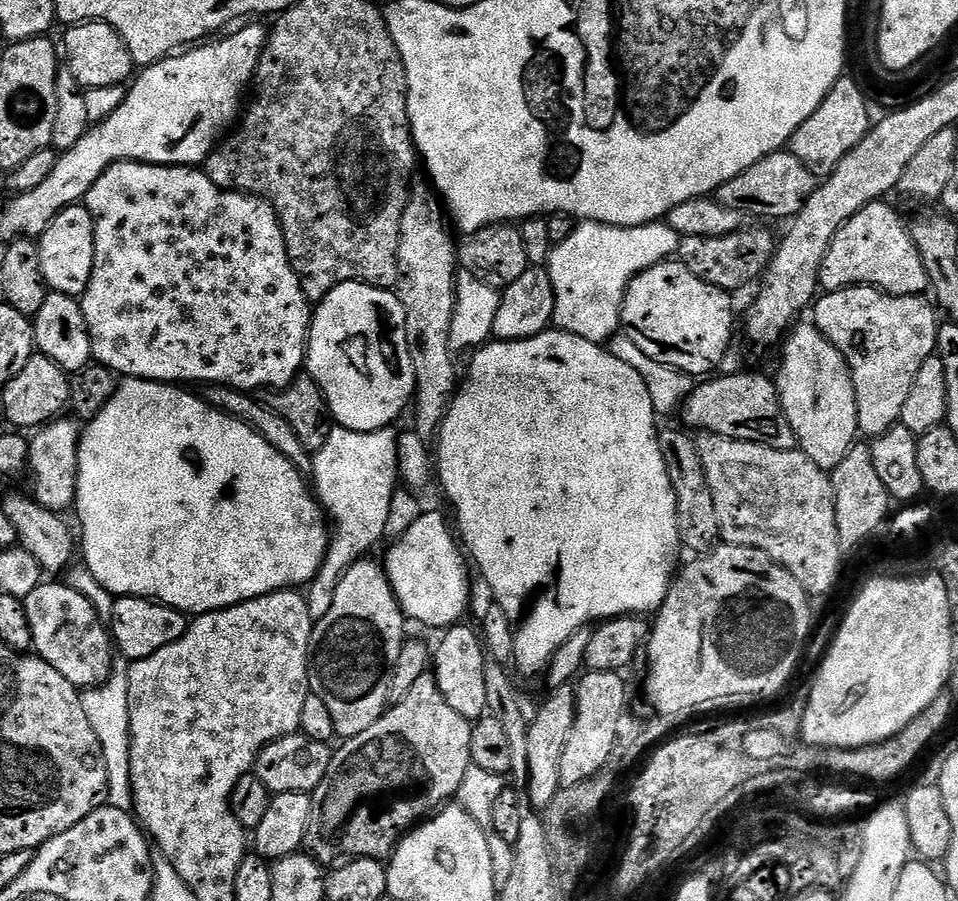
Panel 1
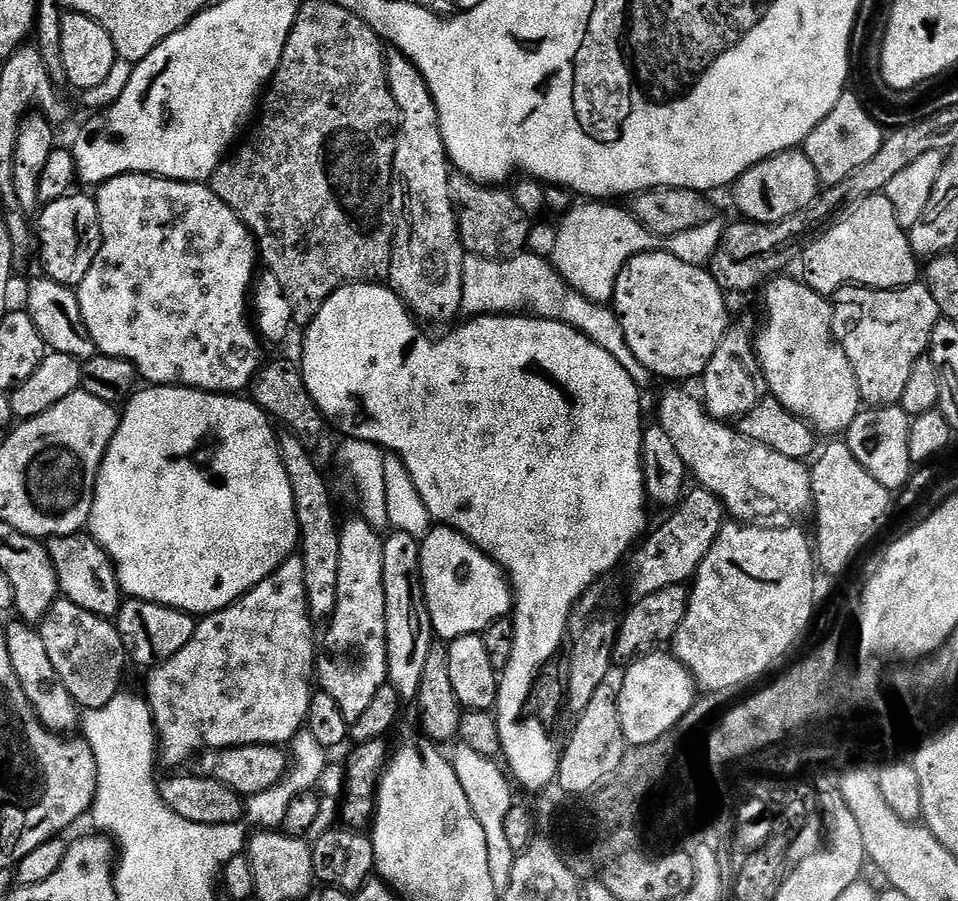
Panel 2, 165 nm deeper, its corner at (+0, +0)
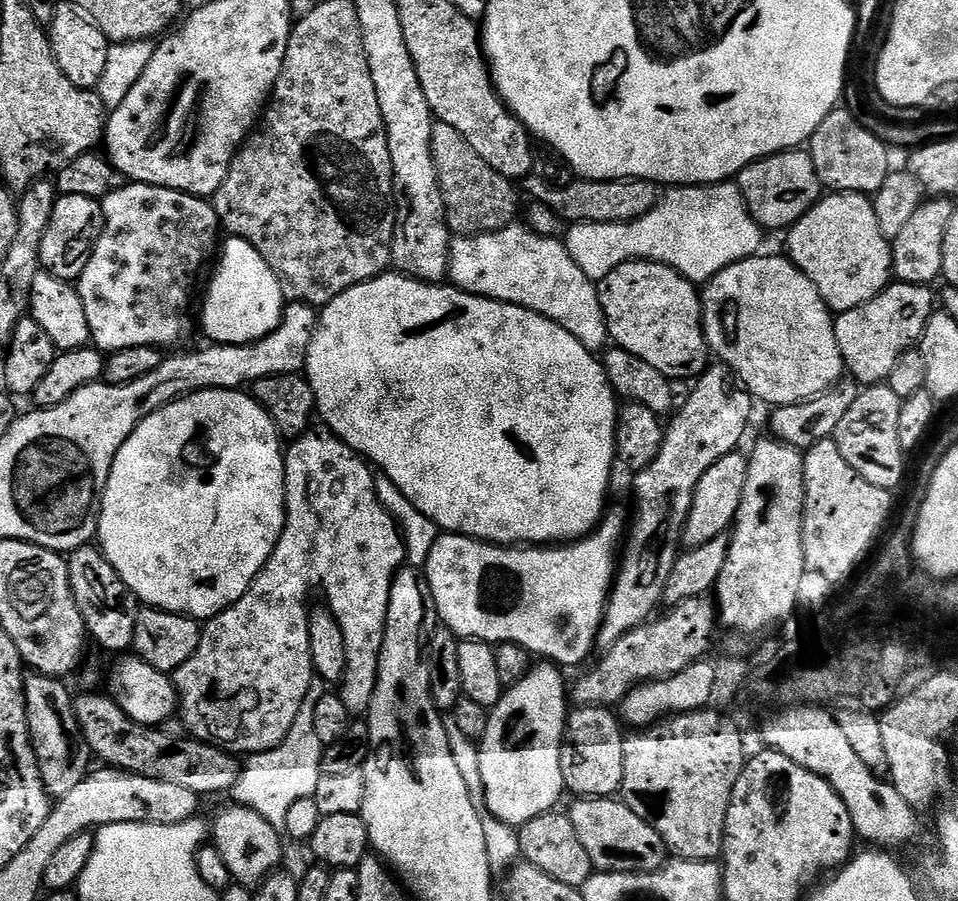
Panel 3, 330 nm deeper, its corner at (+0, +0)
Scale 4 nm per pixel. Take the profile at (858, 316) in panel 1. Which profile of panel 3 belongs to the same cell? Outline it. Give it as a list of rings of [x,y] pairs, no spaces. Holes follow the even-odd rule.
[[[893,282],[869,304],[846,310],[835,317],[836,337],[847,375],[861,386],[880,386],[898,366],[898,358],[915,349],[924,336],[934,311],[933,289],[923,284]]]

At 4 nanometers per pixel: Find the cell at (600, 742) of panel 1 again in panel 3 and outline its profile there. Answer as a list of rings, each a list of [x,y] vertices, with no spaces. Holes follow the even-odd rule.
[[[577,707],[569,711],[564,745],[560,751],[565,789],[573,792],[571,795],[576,798],[615,797],[621,791],[620,783],[624,777],[622,762],[625,739],[625,729],[611,707]]]

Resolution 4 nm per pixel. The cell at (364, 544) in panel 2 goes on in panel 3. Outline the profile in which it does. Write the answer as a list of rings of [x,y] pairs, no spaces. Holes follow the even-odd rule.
[[[309,430],[303,436],[295,437],[289,444],[292,445],[287,445],[284,454],[284,529],[278,538],[278,542],[270,554],[266,566],[260,571],[260,575],[257,576],[255,582],[246,590],[244,597],[237,604],[231,604],[226,611],[213,616],[211,620],[203,625],[198,650],[194,650],[194,654],[190,654],[187,662],[174,674],[178,712],[189,733],[197,740],[211,742],[216,747],[223,748],[233,754],[241,754],[240,752],[244,752],[243,754],[258,753],[277,747],[290,733],[291,726],[294,725],[294,720],[302,707],[306,690],[309,689],[310,682],[314,677],[312,655],[310,654],[310,630],[308,629],[308,614],[310,611],[308,575],[311,574],[312,568],[316,571],[321,586],[324,587],[324,596],[328,599],[325,600],[326,606],[332,611],[332,617],[336,619],[338,626],[342,626],[342,638],[346,638],[346,674],[338,685],[338,694],[342,698],[342,702],[346,702],[348,712],[353,714],[367,713],[370,702],[374,698],[374,686],[378,682],[378,662],[382,650],[382,634],[386,626],[386,610],[390,606],[390,586],[394,582],[396,573],[406,564],[404,541],[400,530],[397,528],[392,515],[384,509],[378,498],[376,476],[364,457],[353,450],[350,445],[343,444],[339,438],[333,436],[327,430],[321,430],[321,432]]]

